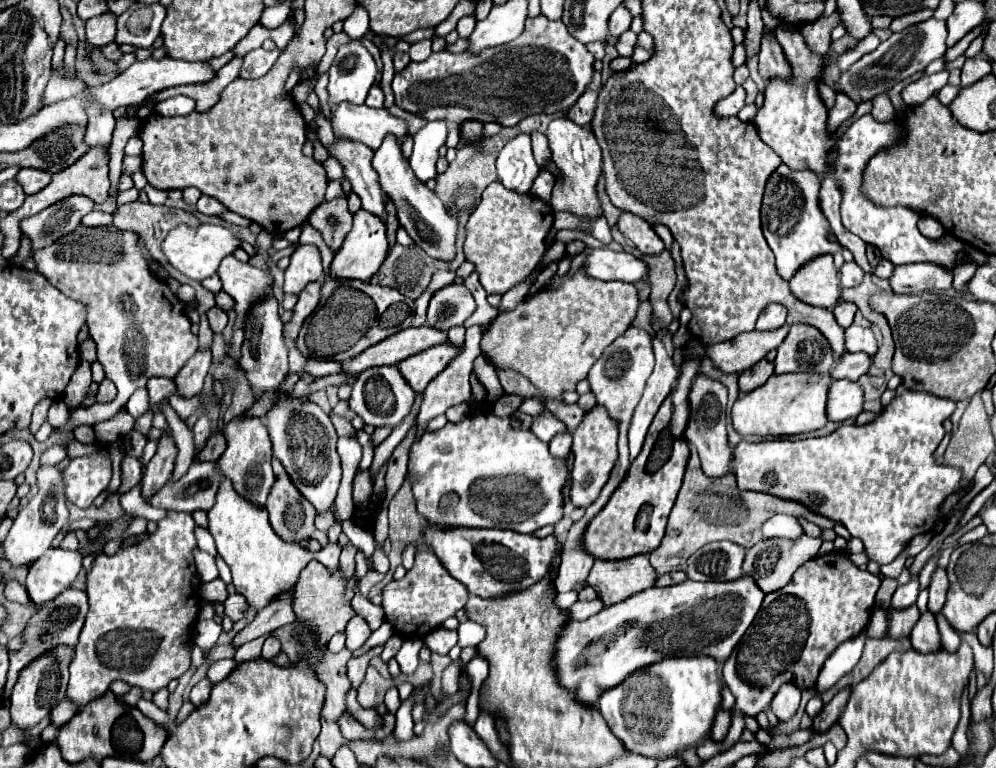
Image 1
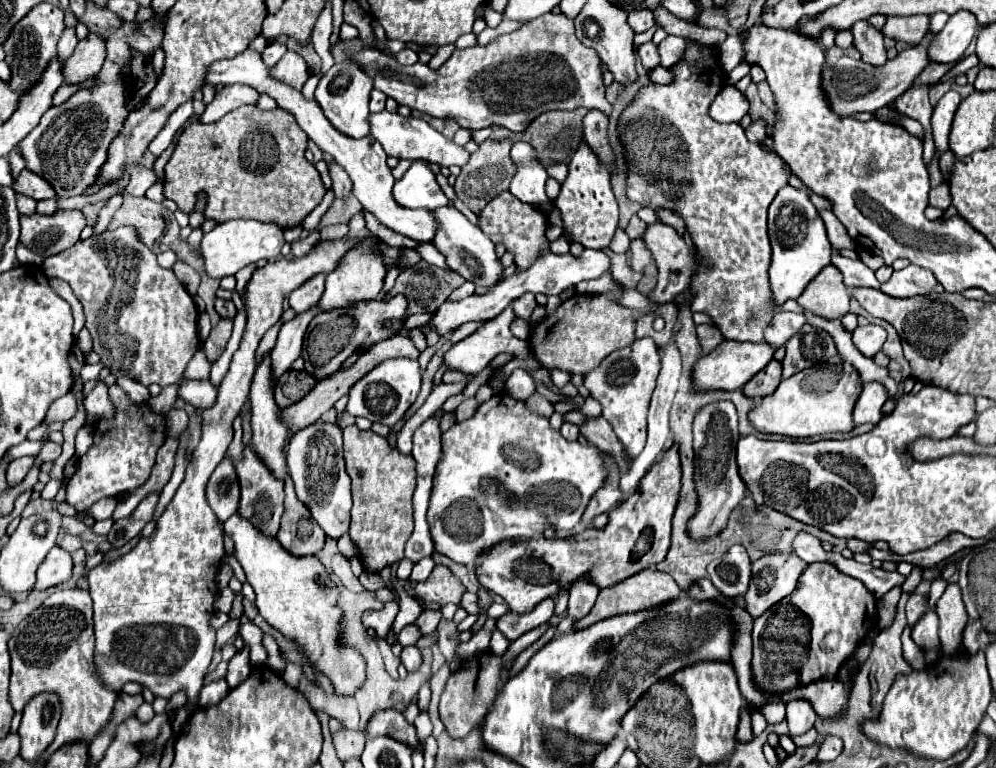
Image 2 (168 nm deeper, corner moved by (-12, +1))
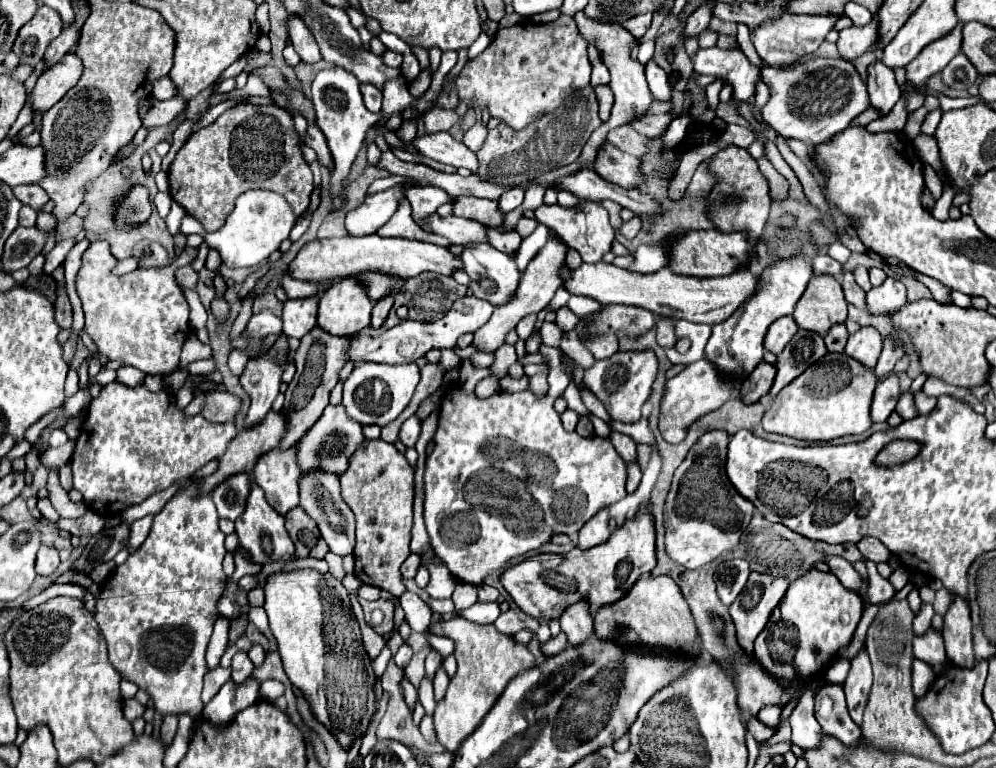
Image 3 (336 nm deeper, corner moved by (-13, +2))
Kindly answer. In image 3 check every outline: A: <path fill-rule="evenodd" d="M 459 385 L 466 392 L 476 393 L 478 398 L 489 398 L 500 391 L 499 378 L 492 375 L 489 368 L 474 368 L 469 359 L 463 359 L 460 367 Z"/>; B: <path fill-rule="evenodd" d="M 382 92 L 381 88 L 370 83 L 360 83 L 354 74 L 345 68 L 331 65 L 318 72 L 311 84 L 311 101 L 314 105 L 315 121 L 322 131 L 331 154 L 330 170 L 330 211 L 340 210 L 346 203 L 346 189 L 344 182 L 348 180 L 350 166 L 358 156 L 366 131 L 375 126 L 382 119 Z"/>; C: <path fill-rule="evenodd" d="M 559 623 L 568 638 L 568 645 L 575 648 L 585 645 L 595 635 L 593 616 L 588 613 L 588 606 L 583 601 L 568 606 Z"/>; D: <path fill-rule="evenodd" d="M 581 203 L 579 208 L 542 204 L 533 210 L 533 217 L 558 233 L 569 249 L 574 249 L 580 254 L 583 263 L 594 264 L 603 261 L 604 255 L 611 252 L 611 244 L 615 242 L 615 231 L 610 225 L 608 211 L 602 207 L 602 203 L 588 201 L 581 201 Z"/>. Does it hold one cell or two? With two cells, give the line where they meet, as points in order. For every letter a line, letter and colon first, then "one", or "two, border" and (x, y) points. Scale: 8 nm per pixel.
A: two, border (491, 374), (482, 378), (474, 386), (475, 392)
B: two, border (361, 83), (358, 89), (361, 94), (362, 103), (370, 111), (380, 112)
C: one
D: one

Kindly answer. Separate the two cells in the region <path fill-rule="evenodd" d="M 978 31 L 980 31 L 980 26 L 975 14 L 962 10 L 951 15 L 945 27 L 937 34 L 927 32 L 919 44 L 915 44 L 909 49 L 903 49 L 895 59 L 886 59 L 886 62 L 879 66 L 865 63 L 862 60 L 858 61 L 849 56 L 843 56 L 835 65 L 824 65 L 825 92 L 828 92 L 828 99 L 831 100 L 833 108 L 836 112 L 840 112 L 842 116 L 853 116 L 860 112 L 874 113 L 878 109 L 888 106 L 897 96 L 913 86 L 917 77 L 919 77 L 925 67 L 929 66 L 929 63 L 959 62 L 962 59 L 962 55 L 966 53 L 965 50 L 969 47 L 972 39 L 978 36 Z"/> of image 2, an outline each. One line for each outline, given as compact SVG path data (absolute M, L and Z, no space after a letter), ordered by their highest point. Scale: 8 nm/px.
M957 11L936 34L928 48L929 59L937 63L959 62L972 39L978 36L978 31L980 26L974 13Z
M927 32L919 44L903 49L895 59L886 59L886 62L879 66L865 63L862 60L858 61L849 56L841 57L835 65L824 65L824 88L825 92L828 92L828 99L831 100L833 108L842 116L853 116L860 112L874 113L888 106L897 96L913 86L920 73L929 66L929 63L932 63L929 59L928 48L932 46L934 39L936 39L936 34Z

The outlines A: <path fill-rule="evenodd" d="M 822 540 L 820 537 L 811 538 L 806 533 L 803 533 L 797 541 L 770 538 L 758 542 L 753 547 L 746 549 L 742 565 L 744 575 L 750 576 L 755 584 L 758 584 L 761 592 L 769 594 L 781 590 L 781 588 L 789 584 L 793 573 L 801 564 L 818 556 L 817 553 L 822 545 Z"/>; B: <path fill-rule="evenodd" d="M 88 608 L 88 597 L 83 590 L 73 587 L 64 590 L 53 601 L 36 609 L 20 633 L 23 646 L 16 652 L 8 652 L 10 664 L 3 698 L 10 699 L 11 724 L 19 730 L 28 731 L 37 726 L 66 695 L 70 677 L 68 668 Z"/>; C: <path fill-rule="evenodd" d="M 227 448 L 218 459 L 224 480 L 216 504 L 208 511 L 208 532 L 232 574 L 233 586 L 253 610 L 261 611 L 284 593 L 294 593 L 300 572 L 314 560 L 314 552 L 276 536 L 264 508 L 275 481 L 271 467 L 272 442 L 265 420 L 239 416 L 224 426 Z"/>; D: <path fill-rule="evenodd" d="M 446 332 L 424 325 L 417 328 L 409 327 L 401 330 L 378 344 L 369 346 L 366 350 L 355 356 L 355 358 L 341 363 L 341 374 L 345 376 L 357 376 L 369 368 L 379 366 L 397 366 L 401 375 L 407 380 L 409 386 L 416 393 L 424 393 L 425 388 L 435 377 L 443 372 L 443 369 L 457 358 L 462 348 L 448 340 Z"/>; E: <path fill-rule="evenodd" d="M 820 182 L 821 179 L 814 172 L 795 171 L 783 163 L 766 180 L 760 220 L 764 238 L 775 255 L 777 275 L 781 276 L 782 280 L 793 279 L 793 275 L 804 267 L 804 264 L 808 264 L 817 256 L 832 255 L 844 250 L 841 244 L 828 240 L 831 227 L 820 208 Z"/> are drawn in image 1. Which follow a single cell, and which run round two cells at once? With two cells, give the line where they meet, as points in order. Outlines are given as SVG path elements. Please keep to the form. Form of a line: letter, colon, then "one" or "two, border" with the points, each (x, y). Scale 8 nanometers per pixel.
A: one
B: two, border (73, 647), (58, 646), (38, 656), (18, 675), (12, 687), (10, 698)
C: two, border (224, 478), (230, 482), (232, 487), (243, 498), (254, 505), (263, 507)
D: two, border (447, 340), (409, 355), (396, 365)
E: one

